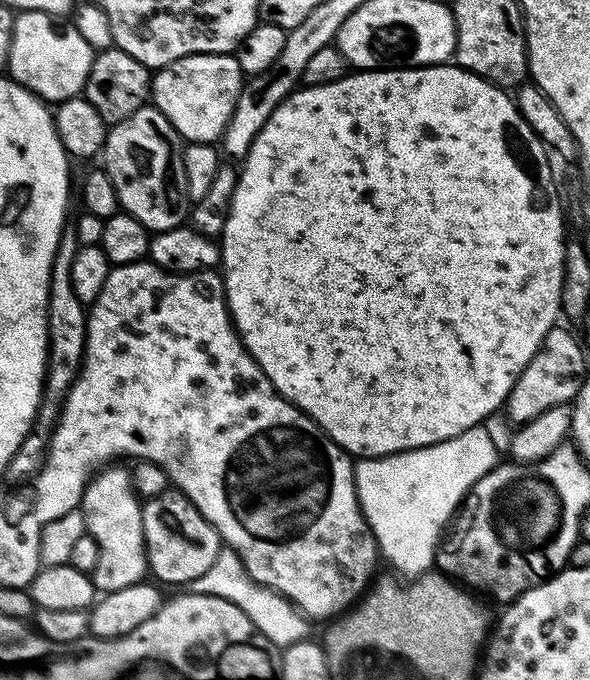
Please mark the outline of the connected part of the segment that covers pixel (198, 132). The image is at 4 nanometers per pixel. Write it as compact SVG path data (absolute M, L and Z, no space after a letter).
M198 54L183 56L159 69L154 76L154 96L178 122L192 144L222 145L241 99L246 93L249 77L241 71L232 54Z

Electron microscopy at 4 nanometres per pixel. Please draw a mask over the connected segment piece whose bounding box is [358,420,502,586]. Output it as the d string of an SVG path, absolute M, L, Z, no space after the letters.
M480 420L454 438L446 438L433 444L401 446L397 452L371 454L372 456L365 460L363 457L359 461L358 483L360 499L364 501L364 515L368 517L368 525L372 528L372 535L382 553L383 563L385 560L404 579L401 581L415 586L437 567L436 551L446 535L446 529L453 523L460 505L463 504L468 489L500 459L500 440L490 425L488 420Z

